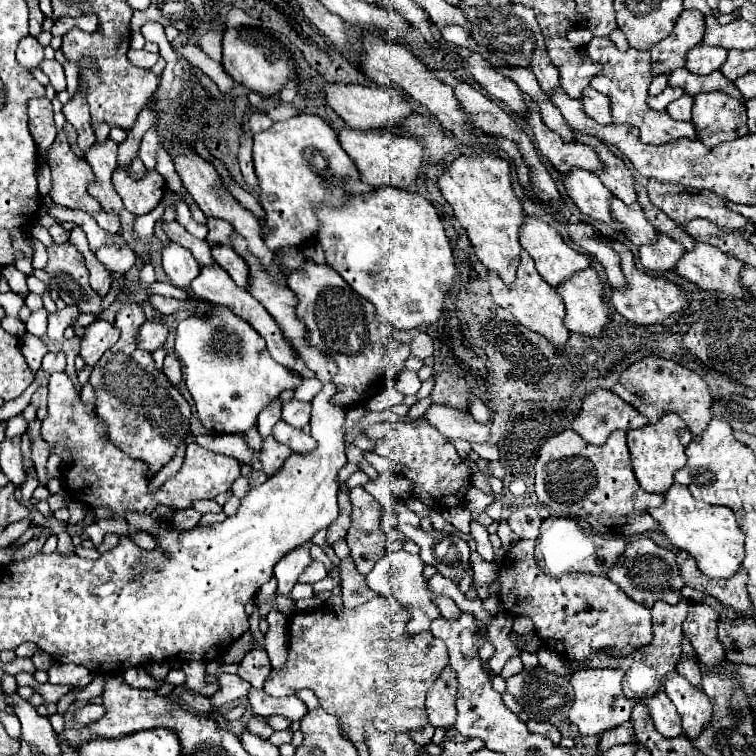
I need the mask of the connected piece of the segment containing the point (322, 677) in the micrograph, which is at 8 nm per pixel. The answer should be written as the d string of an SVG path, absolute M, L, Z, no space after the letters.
M376 596L342 614L334 614L328 608L298 612L290 618L286 668L280 672L272 670L266 652L254 650L240 662L238 676L254 688L264 684L270 696L286 696L300 688L310 688L318 696L320 706L340 720L340 732L350 742L364 740L362 728L366 720L374 720L376 728L384 732L408 732L424 728L430 718L434 728L450 732L458 718L458 678L448 666L446 644L434 638L432 632L406 634L406 622L408 612L398 600L384 596Z

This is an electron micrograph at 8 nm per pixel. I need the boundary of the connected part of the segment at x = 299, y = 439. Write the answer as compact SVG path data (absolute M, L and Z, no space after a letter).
M282 420L274 426L274 438L278 442L286 444L288 448L292 448L292 452L296 452L296 454L310 454L316 450L316 440L310 434L306 434L298 428L292 428Z

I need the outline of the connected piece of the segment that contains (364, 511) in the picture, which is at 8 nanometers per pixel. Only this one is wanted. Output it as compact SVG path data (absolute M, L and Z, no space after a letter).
M350 490L352 524L346 534L350 558L362 576L366 576L378 558L386 554L386 534L382 530L382 506L364 490Z

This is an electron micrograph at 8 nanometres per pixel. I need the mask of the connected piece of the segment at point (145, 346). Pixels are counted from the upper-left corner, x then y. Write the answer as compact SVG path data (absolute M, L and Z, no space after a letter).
M146 320L136 336L136 346L146 352L156 352L164 346L168 336L168 328L158 320Z

